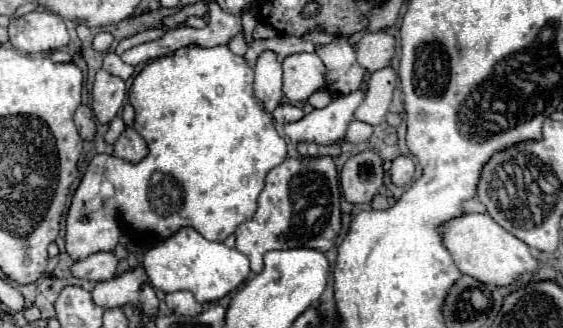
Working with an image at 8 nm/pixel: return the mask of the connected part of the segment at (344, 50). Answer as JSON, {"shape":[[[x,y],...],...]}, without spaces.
{"shape":[[[335,38],[329,44],[315,46],[315,54],[325,66],[325,80],[331,92],[359,90],[365,68],[359,66],[355,46],[351,46],[347,38]]]}

